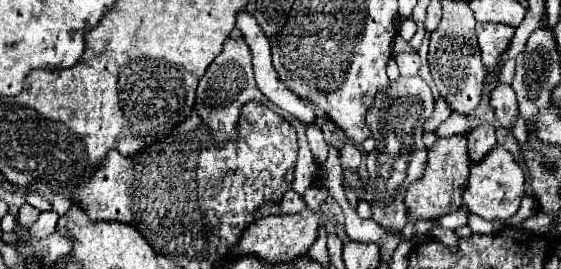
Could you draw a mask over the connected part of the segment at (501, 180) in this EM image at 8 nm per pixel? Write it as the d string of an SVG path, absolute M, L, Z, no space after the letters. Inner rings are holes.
M497 145L481 163L471 165L469 183L463 193L465 207L473 215L479 215L487 221L493 221L493 219L507 221L509 217L513 217L517 213L521 199L525 197L525 181L527 181L525 173L521 169L521 165L517 163L517 159L507 149Z

